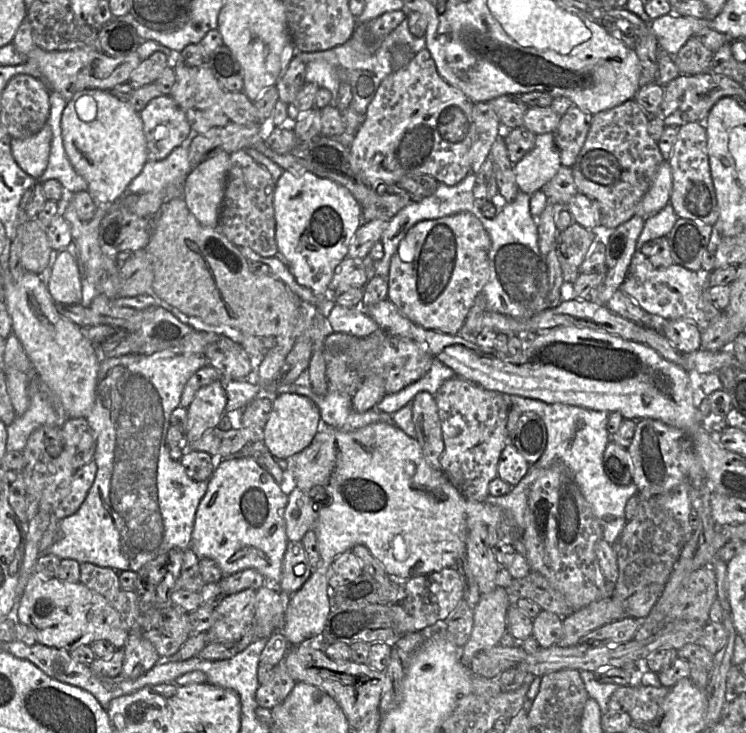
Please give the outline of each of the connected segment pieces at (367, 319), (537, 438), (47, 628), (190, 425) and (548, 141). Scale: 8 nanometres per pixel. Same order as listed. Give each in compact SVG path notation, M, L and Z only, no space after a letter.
M334 302L328 316L332 332L346 333L354 337L366 337L378 330L378 324L360 307L345 307Z
M523 412L515 430L510 433L510 443L529 465L534 464L543 454L547 443L544 421L534 412Z
M36 573L28 579L14 618L34 631L37 643L66 651L90 646L100 640L110 642L116 649L123 649L129 634L119 613L102 595L80 582L69 583Z
M214 381L198 389L187 407L187 425L184 432L185 442L194 442L209 429L217 427L225 413L227 402L222 381Z
M553 134L536 135L534 148L514 165L514 174L520 191L532 195L557 174L560 156Z

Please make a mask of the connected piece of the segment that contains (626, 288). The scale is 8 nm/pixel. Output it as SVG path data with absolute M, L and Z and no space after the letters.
M636 251L626 278L619 289L633 298L643 310L652 316L659 316L665 320L693 321L704 330L708 327L709 321L699 307L699 301L702 291L708 283L709 273L706 272L708 271L692 271L675 263L667 268L657 269L653 267L647 256Z

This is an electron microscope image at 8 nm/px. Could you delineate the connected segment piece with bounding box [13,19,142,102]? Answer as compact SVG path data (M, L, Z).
M27 19L20 24L13 44L25 61L35 65L46 81L50 91L56 91L68 102L79 91L85 89L100 89L110 91L113 87L127 83L131 73L140 65L142 60L137 52L122 57L110 56L101 50L79 48L73 50L47 51L37 46L33 39L32 27Z

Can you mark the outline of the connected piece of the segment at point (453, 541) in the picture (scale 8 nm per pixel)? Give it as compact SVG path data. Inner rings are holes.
M320 420L319 430L311 443L299 453L288 457L286 463L298 488L309 491L315 486L322 486L326 494L326 500L312 527L317 537L320 560L304 585L290 597L281 628L291 646L321 637L331 611L329 570L336 557L351 551L356 545L365 546L381 563L392 582L398 582L454 567L465 556L469 518L501 528L508 541L521 538L519 528L504 511L485 501L465 498L442 469L435 469L428 464L417 439L409 437L397 426L379 422L343 432Z

